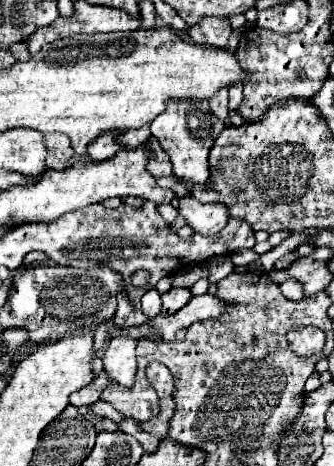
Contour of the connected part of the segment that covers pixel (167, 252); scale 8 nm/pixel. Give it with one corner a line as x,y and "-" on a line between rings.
145,201
143,207
121,205
117,209
93,205
93,251
101,247
101,265
107,265
117,271
117,263
125,259
125,263
129,263
131,267
155,267
155,283
163,275
189,267
195,261
205,261
217,253
231,255
239,249
251,249
253,245
253,229
241,219
229,219
229,223
221,229
221,235
215,237
203,237
199,233
193,233
189,239
179,239
177,233
169,231
169,223
163,221
155,203

